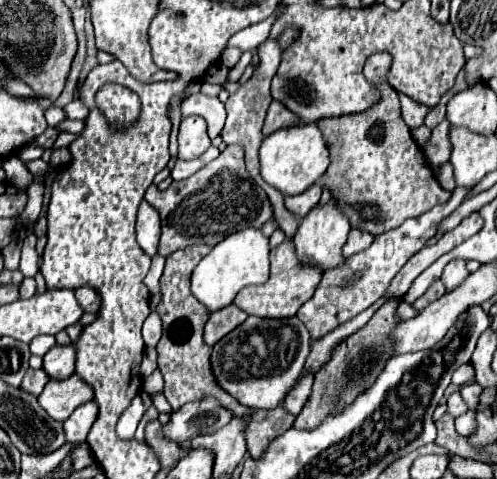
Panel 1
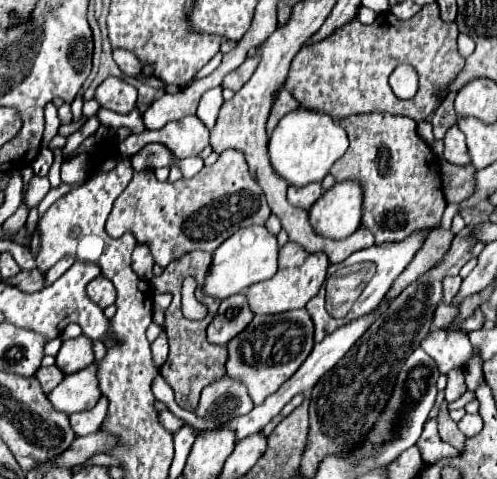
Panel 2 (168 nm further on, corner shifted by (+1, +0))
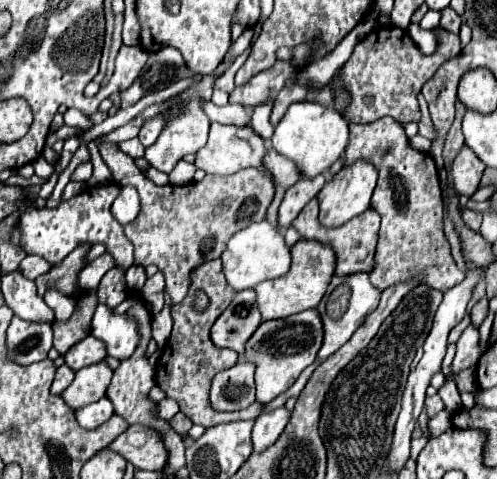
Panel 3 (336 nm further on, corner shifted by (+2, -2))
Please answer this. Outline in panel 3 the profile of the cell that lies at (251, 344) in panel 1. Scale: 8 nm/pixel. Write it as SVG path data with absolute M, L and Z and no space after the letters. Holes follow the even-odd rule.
M308 309L286 319L262 321L246 343L242 359L256 365L256 399L268 403L284 393L298 375L314 363L318 347L322 345L322 321L316 309Z

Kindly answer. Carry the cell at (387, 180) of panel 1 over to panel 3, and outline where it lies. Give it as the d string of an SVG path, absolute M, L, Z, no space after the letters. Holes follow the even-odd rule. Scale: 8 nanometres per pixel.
M382 117L366 125L350 125L350 143L344 153L344 167L364 159L378 169L378 185L370 205L382 217L374 267L370 281L380 291L410 279L410 275L424 275L428 287L448 291L464 279L450 255L450 243L444 235L442 217L442 189L434 159L428 153L414 149L408 143L404 125L392 117Z

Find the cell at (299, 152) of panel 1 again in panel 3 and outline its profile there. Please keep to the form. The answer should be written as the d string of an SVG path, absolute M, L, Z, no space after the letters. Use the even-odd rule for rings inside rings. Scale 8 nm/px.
M302 101L294 103L286 111L282 121L276 125L270 141L280 155L290 159L298 167L302 177L312 179L324 173L332 163L336 163L342 157L348 145L348 123L334 107L322 107L312 101Z

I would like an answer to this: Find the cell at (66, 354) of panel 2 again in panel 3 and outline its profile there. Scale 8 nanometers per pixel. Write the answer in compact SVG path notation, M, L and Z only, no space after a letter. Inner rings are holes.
M92 335L84 337L82 341L78 341L76 345L72 345L66 353L64 353L64 361L72 371L78 371L82 367L94 365L98 361L102 361L106 357L106 347L100 339L94 339Z

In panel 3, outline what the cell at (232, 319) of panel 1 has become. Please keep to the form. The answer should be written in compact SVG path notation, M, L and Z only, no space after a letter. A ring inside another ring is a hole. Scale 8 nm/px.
M246 289L242 293L236 293L232 303L212 325L212 331L210 331L212 343L216 347L234 349L238 355L242 355L242 347L246 339L250 339L250 335L254 333L254 327L258 327L260 321L262 319L260 319L254 291Z

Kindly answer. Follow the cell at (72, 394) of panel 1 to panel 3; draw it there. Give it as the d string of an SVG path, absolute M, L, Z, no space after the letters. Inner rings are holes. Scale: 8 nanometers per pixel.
M100 361L96 365L76 371L74 381L60 393L60 397L68 407L76 411L80 407L86 407L102 399L110 385L110 379L112 379L112 369L104 361Z

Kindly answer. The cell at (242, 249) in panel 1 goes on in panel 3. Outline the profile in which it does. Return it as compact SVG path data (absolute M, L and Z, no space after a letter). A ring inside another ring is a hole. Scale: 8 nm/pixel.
M268 221L252 223L250 227L238 231L228 241L220 259L222 259L222 271L226 275L226 281L236 293L244 289L254 289L262 281L278 279L290 269L290 249L284 243L282 233L276 227L272 227Z

